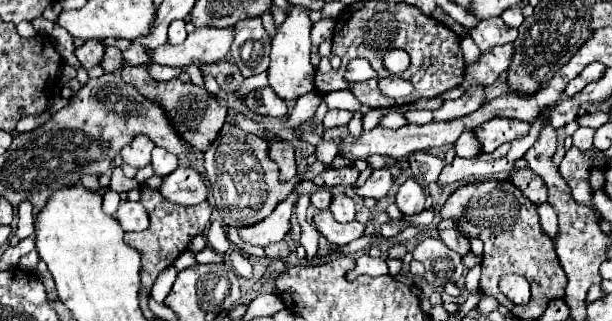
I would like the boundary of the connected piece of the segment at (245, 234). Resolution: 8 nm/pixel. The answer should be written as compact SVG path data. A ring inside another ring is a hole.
M294 190L288 196L288 200L278 204L276 210L266 220L262 220L260 224L254 224L254 226L244 226L240 230L242 240L246 240L252 246L264 246L264 248L268 244L284 240L292 230L290 218L292 218L292 208L294 208L296 198L298 198L298 192Z

